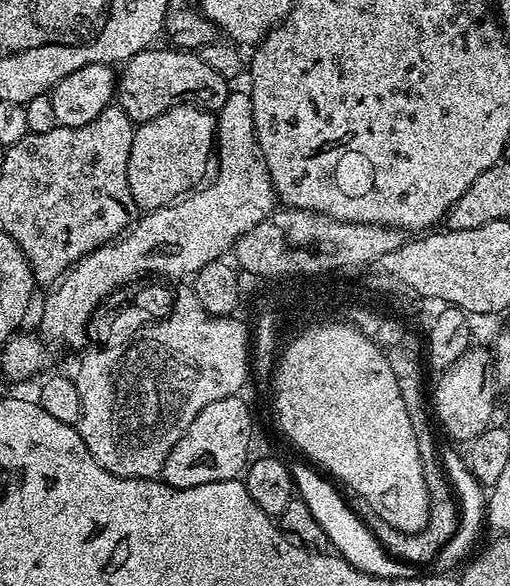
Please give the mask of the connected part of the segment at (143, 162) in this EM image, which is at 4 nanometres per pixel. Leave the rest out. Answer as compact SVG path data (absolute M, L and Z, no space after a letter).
M189 104L168 108L159 114L159 118L137 124L125 177L129 183L129 193L133 195L138 209L164 208L194 191L206 179L205 171L208 168L210 171L216 139L217 122L214 113L204 108L193 108Z

